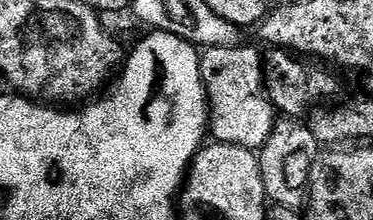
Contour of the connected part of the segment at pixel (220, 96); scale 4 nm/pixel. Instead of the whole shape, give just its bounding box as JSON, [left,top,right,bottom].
[200,46,279,150]

